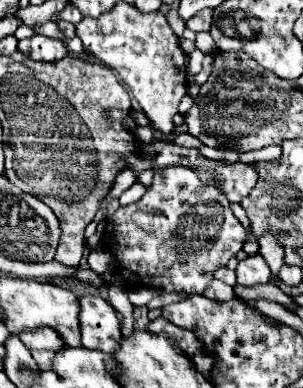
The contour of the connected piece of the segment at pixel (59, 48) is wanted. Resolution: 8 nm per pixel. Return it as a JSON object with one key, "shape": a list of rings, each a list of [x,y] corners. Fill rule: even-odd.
{"shape":[[[33,36],[29,40],[21,40],[17,48],[21,54],[37,62],[59,62],[67,54],[67,46],[63,40],[47,36]]]}

